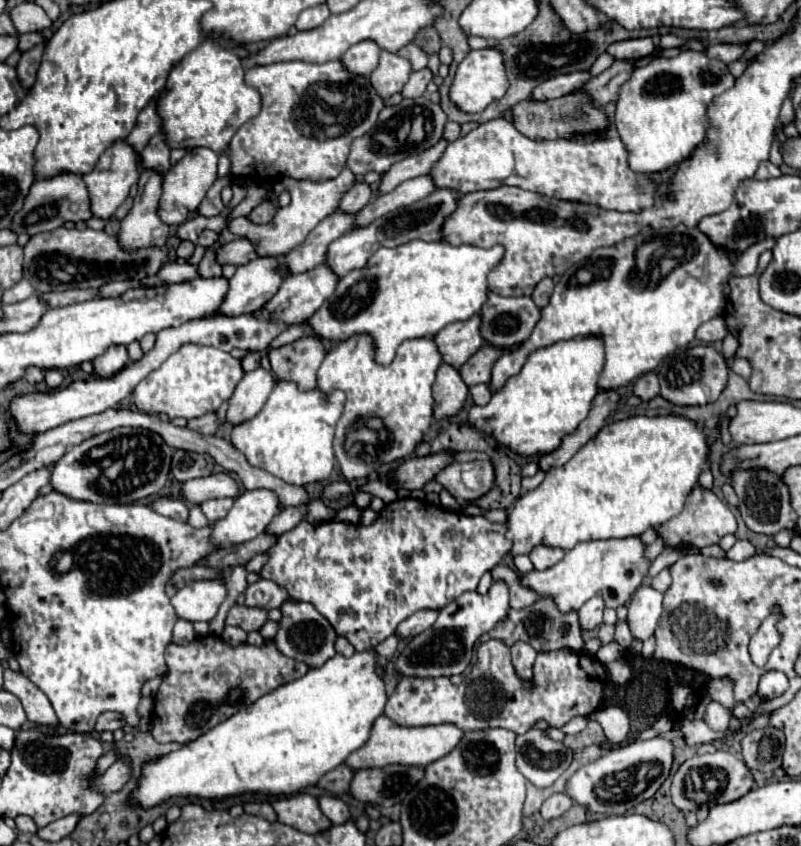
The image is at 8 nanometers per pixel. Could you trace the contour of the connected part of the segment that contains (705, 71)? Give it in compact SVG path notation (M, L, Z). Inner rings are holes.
M685 50L675 58L657 58L645 68L637 68L617 94L615 128L629 152L629 168L633 172L661 172L671 164L685 160L707 132L705 112L711 100L735 84L733 74L721 60L711 60L703 52Z

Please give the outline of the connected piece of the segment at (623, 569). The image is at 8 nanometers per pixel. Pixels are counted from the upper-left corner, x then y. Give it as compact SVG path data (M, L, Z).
M639 538L623 540L593 540L579 542L573 550L565 552L565 558L549 570L533 570L521 576L521 584L537 592L539 596L549 596L561 612L579 610L589 598L601 596L607 608L627 606L633 592L641 586L651 562L643 558L645 544Z

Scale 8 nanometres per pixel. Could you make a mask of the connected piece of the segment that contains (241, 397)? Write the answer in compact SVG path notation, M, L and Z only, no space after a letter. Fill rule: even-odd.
M265 368L247 372L245 378L235 388L233 396L229 398L227 422L237 426L245 420L251 420L263 408L271 390L273 390L273 374L271 372L267 372Z

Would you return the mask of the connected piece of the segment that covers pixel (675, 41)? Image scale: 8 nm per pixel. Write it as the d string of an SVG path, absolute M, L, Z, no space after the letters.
M672 33L665 34L661 36L659 47L661 49L670 49L675 47L680 47L681 44L685 43L686 40L678 37Z

